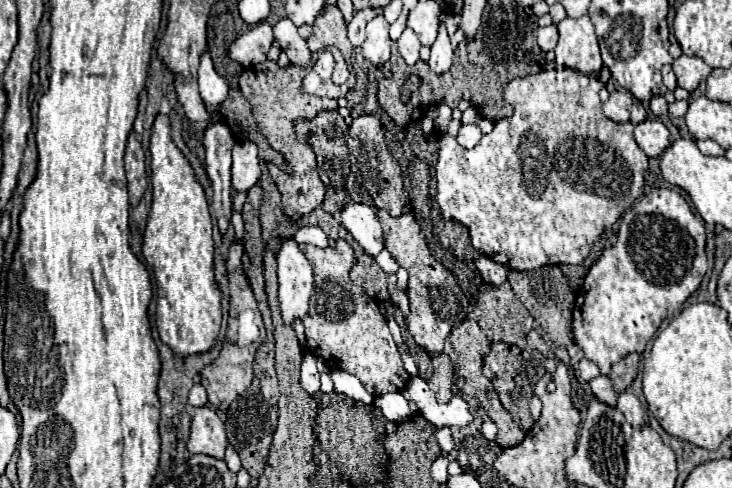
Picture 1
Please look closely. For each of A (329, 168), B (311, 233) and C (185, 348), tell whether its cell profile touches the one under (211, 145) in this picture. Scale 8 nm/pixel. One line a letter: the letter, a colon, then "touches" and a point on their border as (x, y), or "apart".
A: apart
B: apart
C: touches (210, 212)

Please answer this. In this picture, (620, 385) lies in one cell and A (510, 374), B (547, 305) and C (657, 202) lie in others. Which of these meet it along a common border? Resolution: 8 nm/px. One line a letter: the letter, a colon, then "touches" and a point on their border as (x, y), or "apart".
A: apart
B: apart
C: touches (621, 359)

